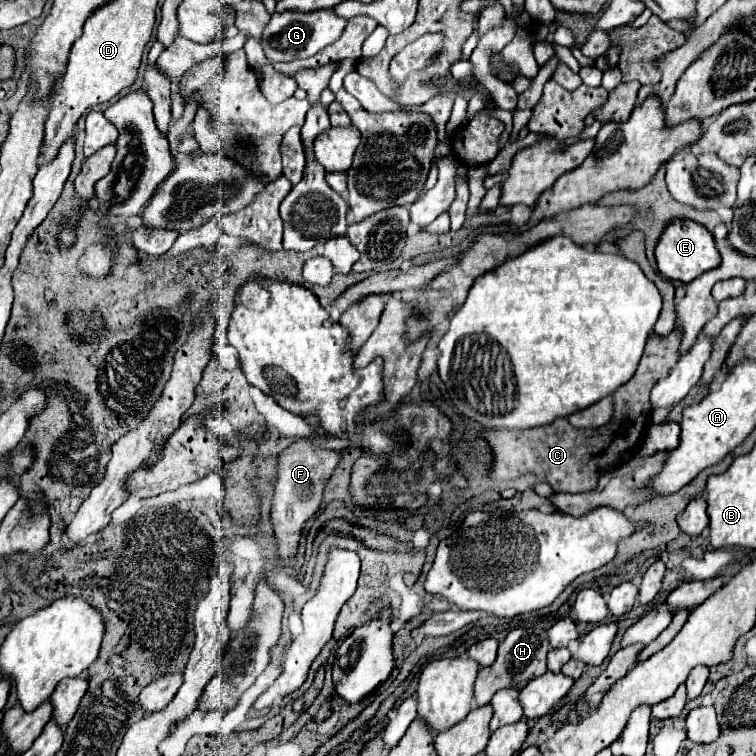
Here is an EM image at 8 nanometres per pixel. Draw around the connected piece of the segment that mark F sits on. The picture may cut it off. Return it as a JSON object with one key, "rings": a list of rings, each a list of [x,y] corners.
{"rings":[[[298,438],[292,446],[278,456],[278,478],[276,478],[276,494],[272,500],[272,526],[278,538],[278,556],[284,564],[290,564],[290,556],[296,554],[296,546],[300,540],[300,530],[304,522],[320,508],[322,490],[328,482],[332,470],[336,468],[340,458],[340,450],[328,450],[314,444],[310,438]]]}

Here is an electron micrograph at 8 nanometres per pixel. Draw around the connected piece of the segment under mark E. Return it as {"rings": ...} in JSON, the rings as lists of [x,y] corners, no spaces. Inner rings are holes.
{"rings":[[[672,220],[658,240],[656,262],[658,262],[658,270],[664,278],[690,284],[700,274],[714,270],[720,262],[720,254],[714,246],[712,234],[704,226],[700,226],[692,220]]]}

